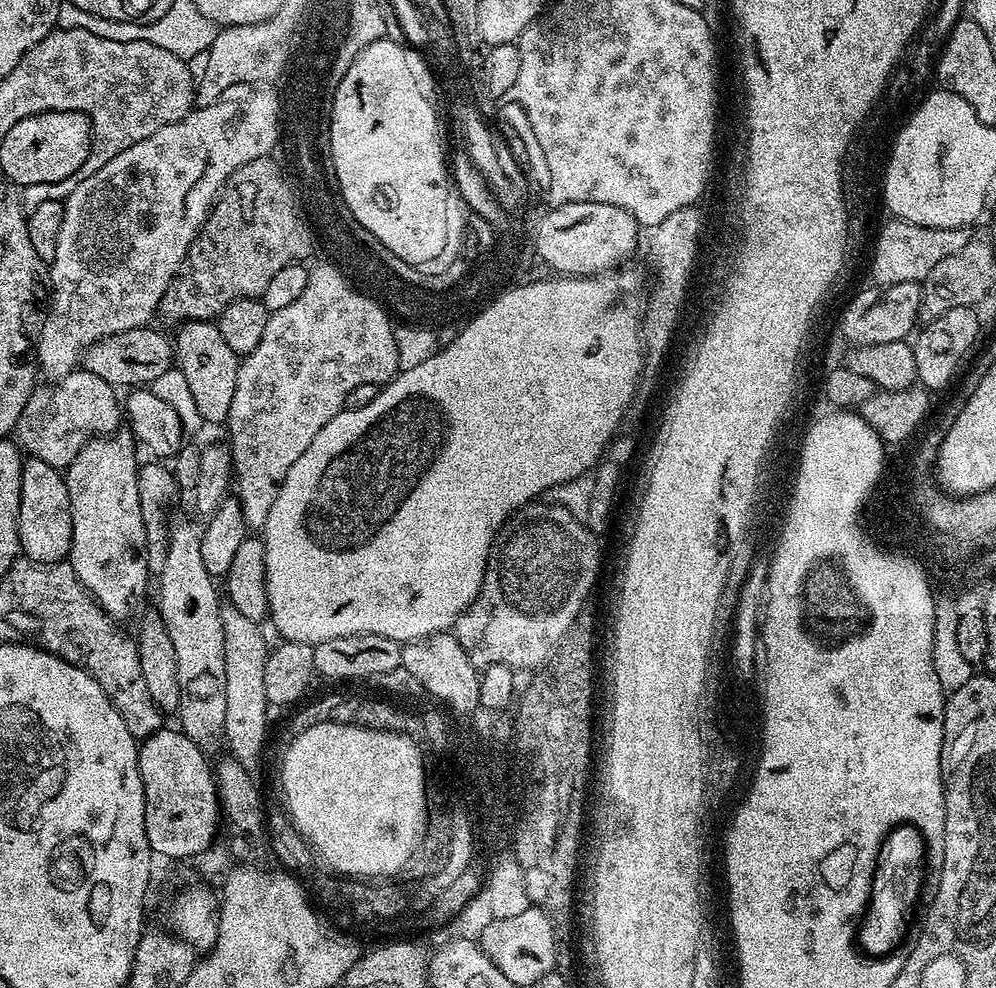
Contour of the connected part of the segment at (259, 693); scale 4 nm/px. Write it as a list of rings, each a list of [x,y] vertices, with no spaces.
[[[232,605],[222,609],[223,657],[226,658],[226,722],[224,740],[227,741],[231,755],[247,767],[253,767],[264,746],[268,726],[270,705],[263,685],[266,658],[269,647],[259,629],[259,623],[243,617]]]

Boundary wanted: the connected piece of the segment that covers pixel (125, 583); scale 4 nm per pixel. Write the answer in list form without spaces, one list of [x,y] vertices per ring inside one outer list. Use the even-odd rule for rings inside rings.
[[[117,430],[111,436],[97,436],[89,440],[66,469],[72,511],[72,548],[68,552],[68,560],[84,589],[117,622],[124,622],[135,610],[150,579],[146,526],[142,522],[142,502],[138,498],[140,464],[136,460],[136,448],[138,449],[138,441],[131,431]]]

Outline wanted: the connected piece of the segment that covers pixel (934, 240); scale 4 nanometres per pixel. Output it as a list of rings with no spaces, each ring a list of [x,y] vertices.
[[[895,218],[889,219],[889,224],[881,230],[880,233],[877,231],[874,236],[874,246],[876,242],[876,249],[873,250],[872,254],[870,252],[870,260],[872,256],[872,276],[874,279],[880,283],[880,286],[887,286],[889,284],[897,284],[898,282],[924,282],[928,279],[931,274],[931,271],[938,265],[938,262],[941,262],[942,259],[947,256],[953,255],[955,252],[960,252],[964,246],[970,241],[970,232],[968,228],[931,228],[930,226],[918,226],[917,224],[911,224],[905,220],[898,220]]]

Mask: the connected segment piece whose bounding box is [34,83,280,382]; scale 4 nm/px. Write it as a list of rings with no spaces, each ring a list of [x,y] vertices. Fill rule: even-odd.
[[[259,83],[240,84],[230,86],[223,90],[216,102],[200,107],[193,107],[182,119],[170,126],[162,126],[162,130],[154,130],[150,138],[142,142],[134,142],[130,150],[122,150],[102,170],[90,174],[90,178],[82,182],[72,194],[64,200],[64,217],[62,218],[62,231],[58,234],[58,254],[54,254],[54,262],[50,265],[50,303],[46,308],[44,324],[40,327],[40,336],[36,339],[34,359],[38,365],[38,372],[45,381],[55,382],[61,380],[66,374],[70,374],[81,363],[82,357],[91,344],[97,344],[102,338],[122,334],[126,330],[145,327],[153,315],[157,315],[162,294],[170,286],[170,282],[176,273],[184,267],[184,261],[188,259],[188,251],[194,242],[194,238],[200,233],[200,228],[208,219],[213,204],[220,194],[225,182],[246,162],[254,162],[258,158],[268,156],[277,147],[280,138],[280,97],[277,89],[272,86],[261,86]]]

